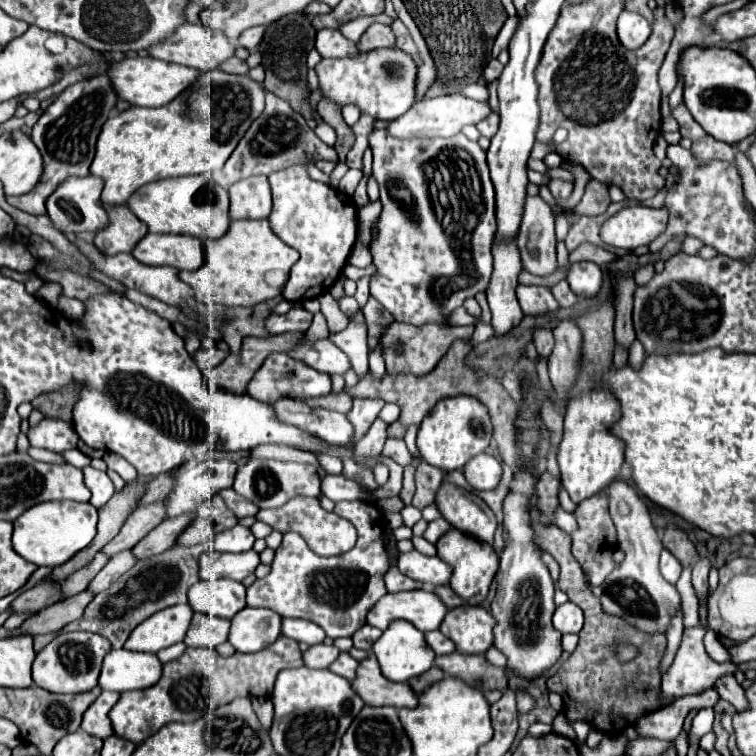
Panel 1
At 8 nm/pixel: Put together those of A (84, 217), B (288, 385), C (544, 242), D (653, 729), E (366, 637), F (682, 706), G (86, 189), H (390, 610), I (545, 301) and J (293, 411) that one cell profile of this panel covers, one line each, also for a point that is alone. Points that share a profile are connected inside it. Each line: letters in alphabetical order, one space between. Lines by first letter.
A G
B
C
D F
E
H
I
J

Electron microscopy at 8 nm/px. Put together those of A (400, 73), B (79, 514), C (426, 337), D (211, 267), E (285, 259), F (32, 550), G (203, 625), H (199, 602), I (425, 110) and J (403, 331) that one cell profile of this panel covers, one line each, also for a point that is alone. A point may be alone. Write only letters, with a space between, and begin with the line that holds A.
A
B F
C J
D E
G
H
I

